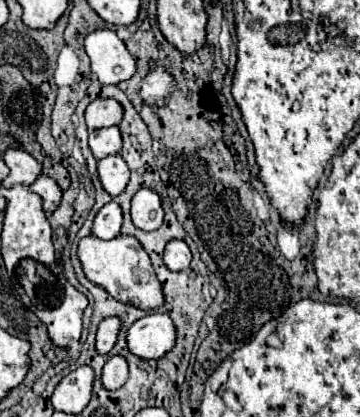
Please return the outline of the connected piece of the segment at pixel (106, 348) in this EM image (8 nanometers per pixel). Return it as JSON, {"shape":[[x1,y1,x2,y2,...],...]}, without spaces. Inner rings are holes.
{"shape":[[108,316,100,322,98,334,96,334,96,350,100,354,108,354,114,348,120,326,122,326,122,320,118,316]]}

